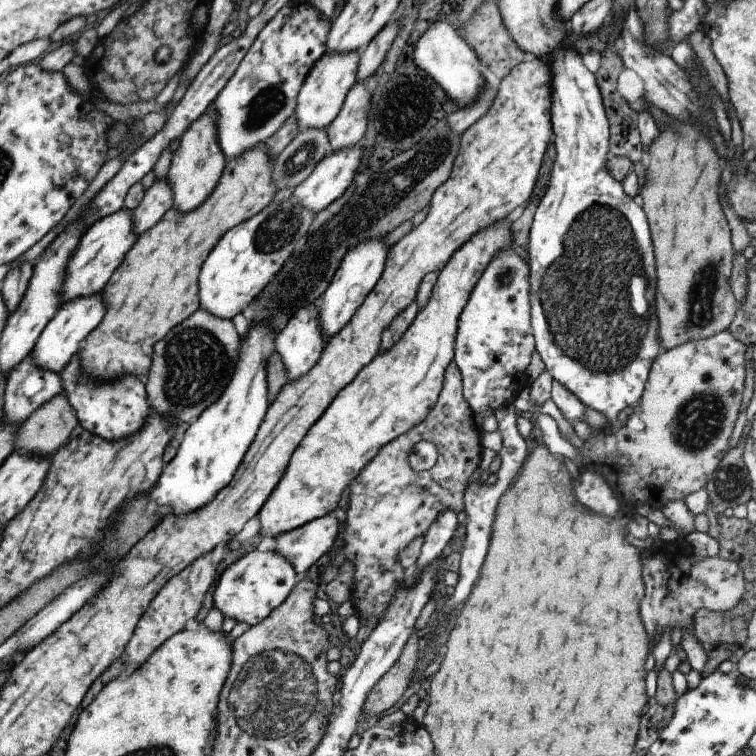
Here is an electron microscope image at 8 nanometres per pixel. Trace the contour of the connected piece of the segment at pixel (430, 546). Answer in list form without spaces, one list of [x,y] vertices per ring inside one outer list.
[[[449,509],[438,512],[435,520],[425,531],[424,541],[417,561],[413,566],[404,570],[403,587],[408,587],[418,577],[418,572],[423,565],[429,564],[429,561],[442,554],[445,544],[453,542],[452,534],[455,526],[457,526],[455,515],[456,512]]]

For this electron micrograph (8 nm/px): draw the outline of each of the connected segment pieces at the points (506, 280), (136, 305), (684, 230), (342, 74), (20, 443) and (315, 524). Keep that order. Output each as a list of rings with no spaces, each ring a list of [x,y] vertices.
[[[510,246],[509,249],[499,251],[489,261],[460,312],[452,360],[461,375],[463,398],[473,413],[487,412],[487,410],[494,412],[498,408],[509,406],[518,395],[525,394],[529,387],[525,368],[527,368],[531,352],[534,350],[534,340],[530,331],[528,290],[526,261],[521,260],[515,253],[514,247]]]
[[[265,144],[243,151],[234,159],[227,159],[215,188],[202,203],[192,211],[177,211],[171,206],[151,228],[142,232],[133,246],[123,257],[121,264],[115,268],[111,278],[102,288],[101,298],[107,304],[107,314],[84,338],[77,356],[80,360],[80,371],[93,376],[92,379],[107,380],[117,378],[119,374],[145,374],[149,368],[151,346],[161,340],[171,328],[179,325],[195,310],[200,308],[198,299],[198,274],[202,262],[215,246],[225,231],[236,224],[251,218],[264,206],[267,206],[276,193],[271,173],[274,167],[274,156],[265,150]]]
[[[673,120],[673,126],[663,130],[659,138],[649,146],[649,170],[645,184],[639,192],[641,208],[649,222],[657,290],[655,290],[655,312],[657,312],[658,341],[661,352],[668,351],[687,341],[698,341],[724,331],[734,317],[738,304],[729,289],[729,272],[734,250],[729,242],[729,228],[719,206],[717,178],[719,158],[713,152],[707,138],[703,138],[697,126],[681,124]]]
[[[357,51],[346,53],[323,53],[309,69],[302,87],[296,96],[296,107],[293,116],[299,131],[322,131],[335,118],[343,104],[347,91],[356,81],[356,68],[360,57]]]
[[[60,393],[55,394],[20,424],[14,450],[42,457],[51,456],[68,439],[77,424],[68,398]]]
[[[332,516],[310,520],[301,527],[274,536],[274,551],[281,555],[302,576],[320,556],[323,556],[337,538],[339,524]]]

